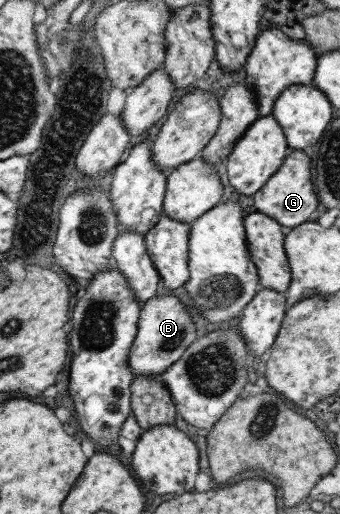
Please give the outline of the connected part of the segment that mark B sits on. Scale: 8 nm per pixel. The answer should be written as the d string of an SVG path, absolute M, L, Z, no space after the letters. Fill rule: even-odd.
M169 294L158 298L151 297L141 304L136 333L129 347L128 368L131 374L133 377L158 377L182 356L195 337L192 319L186 314L186 307L176 296Z

